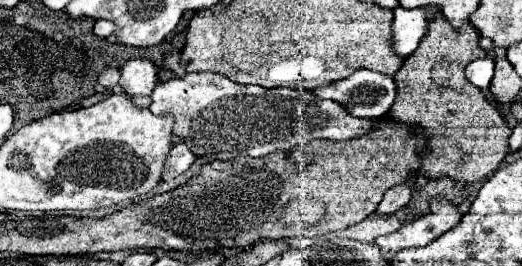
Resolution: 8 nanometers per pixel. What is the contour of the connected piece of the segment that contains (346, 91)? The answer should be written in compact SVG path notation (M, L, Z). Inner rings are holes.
M360 68L348 80L314 88L314 96L340 102L352 116L382 118L396 98L396 84L390 74Z

